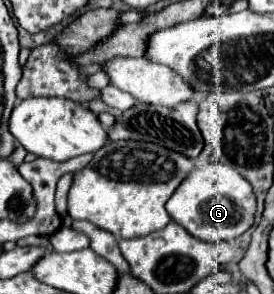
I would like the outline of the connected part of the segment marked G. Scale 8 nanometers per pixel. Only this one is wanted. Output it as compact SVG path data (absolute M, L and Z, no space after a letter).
M206 163L188 173L188 177L168 199L166 209L176 223L180 223L190 235L198 239L232 241L252 227L256 213L256 197L250 183L238 171L222 163Z

